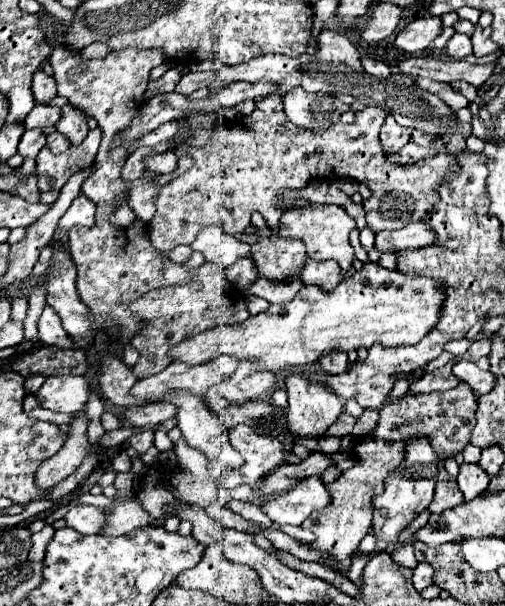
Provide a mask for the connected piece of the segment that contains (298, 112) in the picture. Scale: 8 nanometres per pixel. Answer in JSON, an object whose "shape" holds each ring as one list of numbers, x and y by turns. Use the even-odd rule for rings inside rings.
{"shape":[[301,86,291,88,283,102,287,118,301,128,329,128,349,108,337,96,309,94]]}

